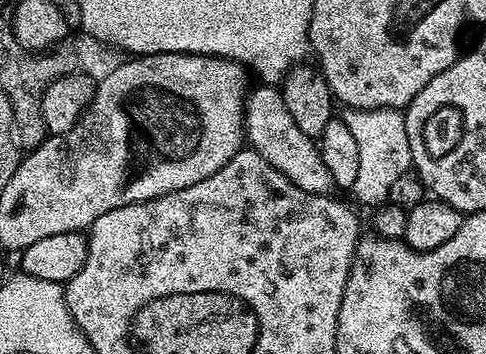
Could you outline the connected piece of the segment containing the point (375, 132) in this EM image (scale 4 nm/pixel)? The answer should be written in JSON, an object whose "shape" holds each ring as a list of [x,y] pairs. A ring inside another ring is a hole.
{"shape":[[[396,107],[371,111],[346,109],[341,112],[340,118],[355,135],[356,146],[360,149],[360,177],[356,177],[352,195],[355,195],[367,209],[373,209],[379,203],[389,200],[392,184],[399,179],[400,173],[411,170],[405,114]]]}

